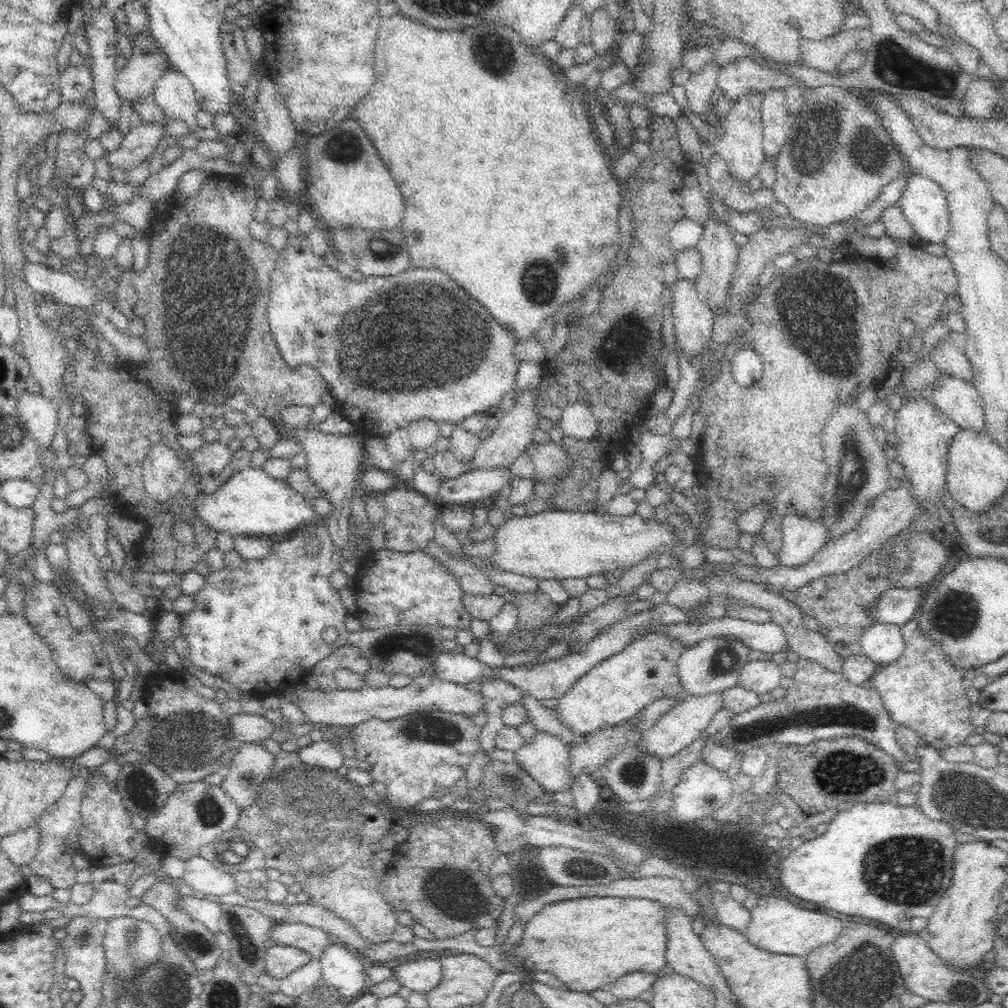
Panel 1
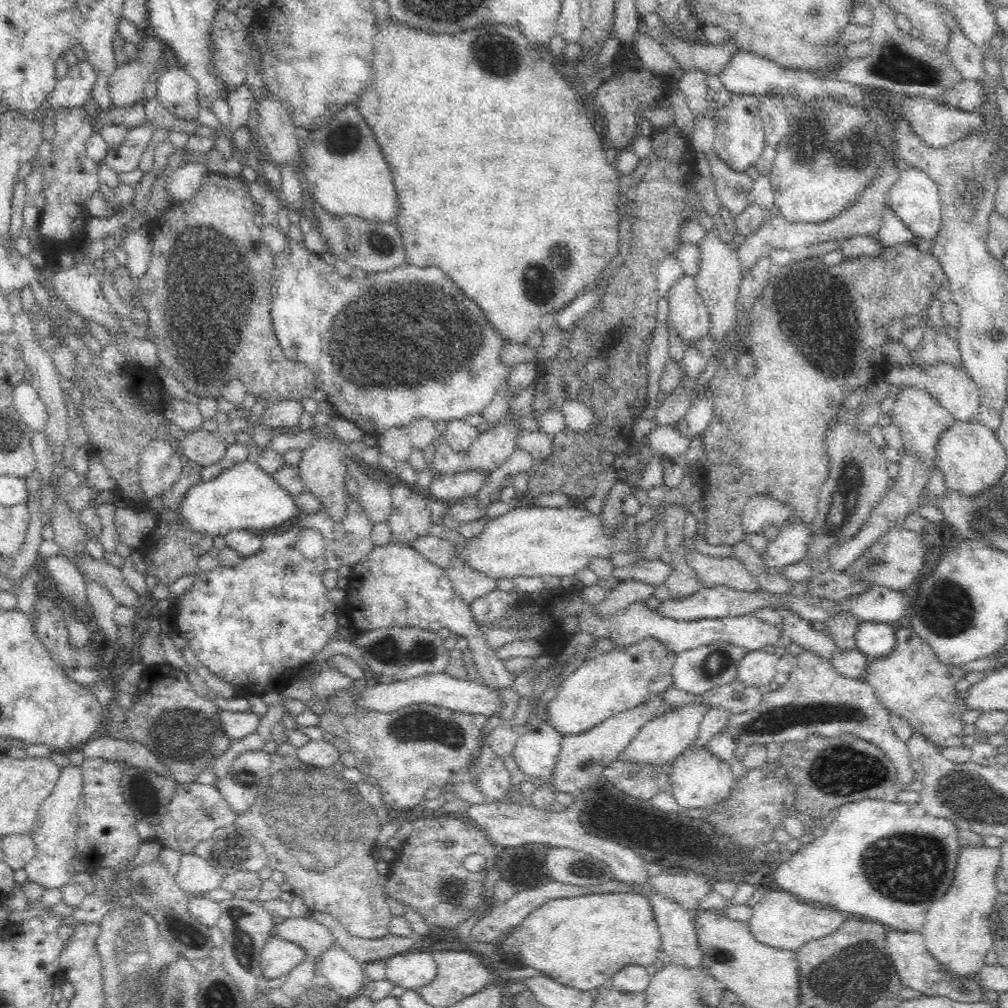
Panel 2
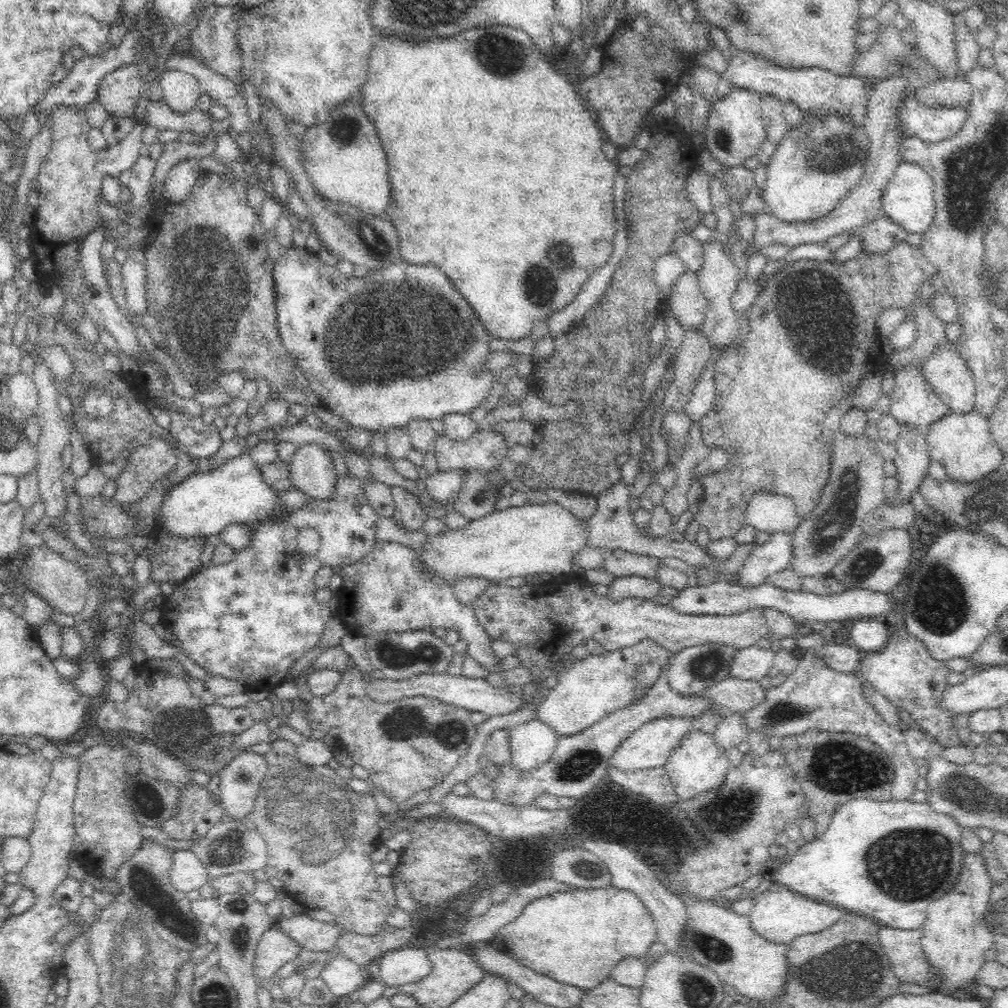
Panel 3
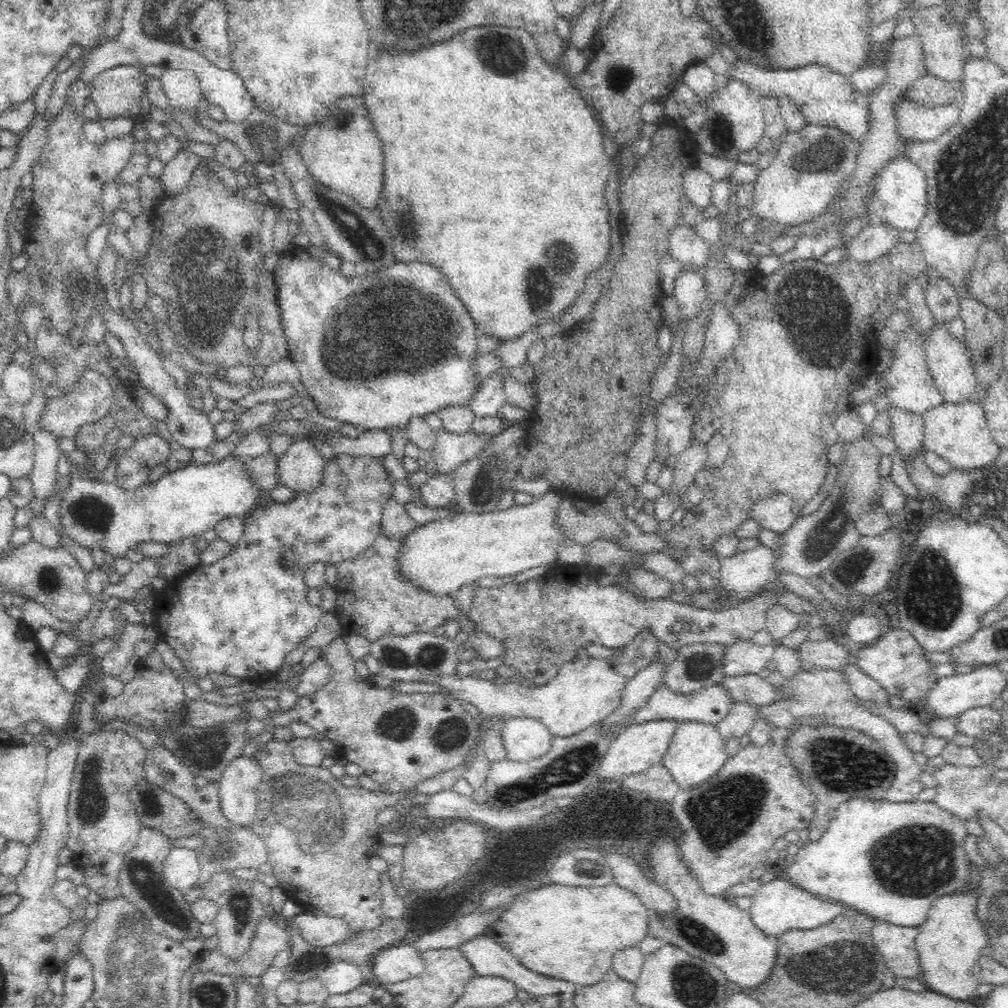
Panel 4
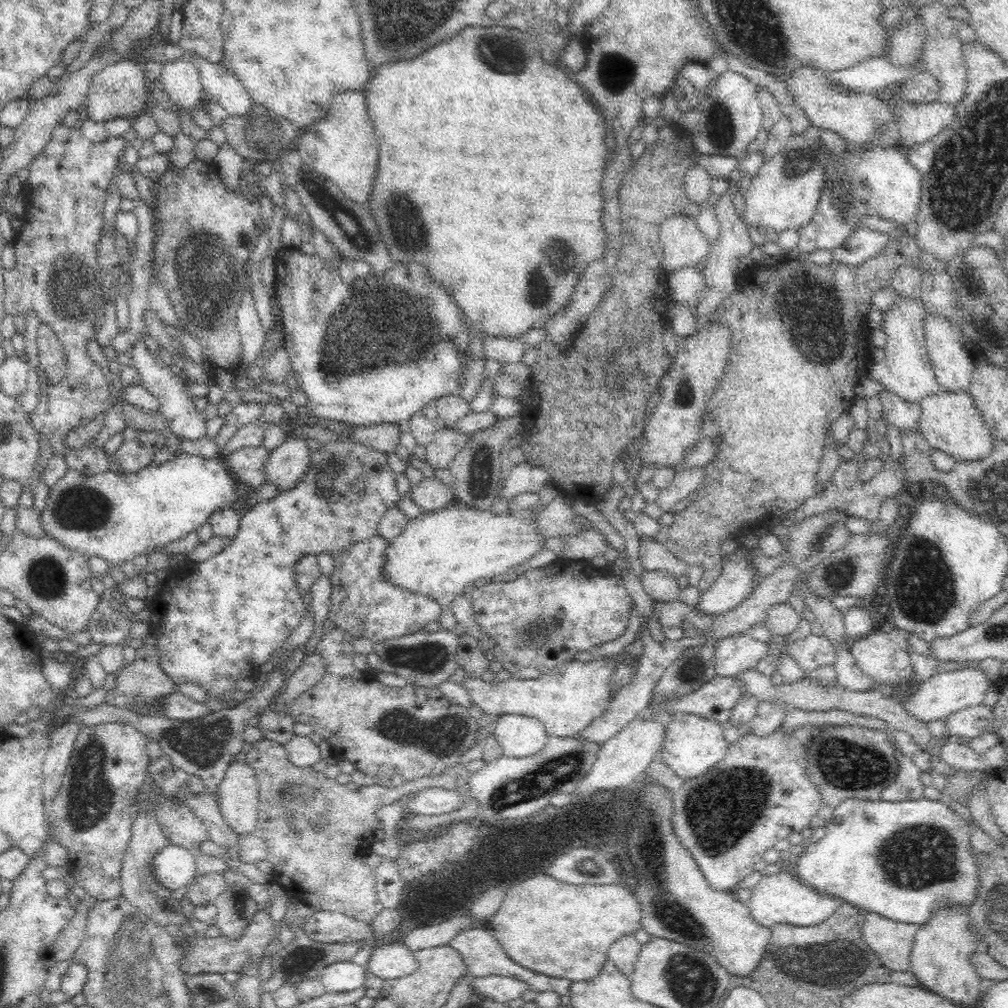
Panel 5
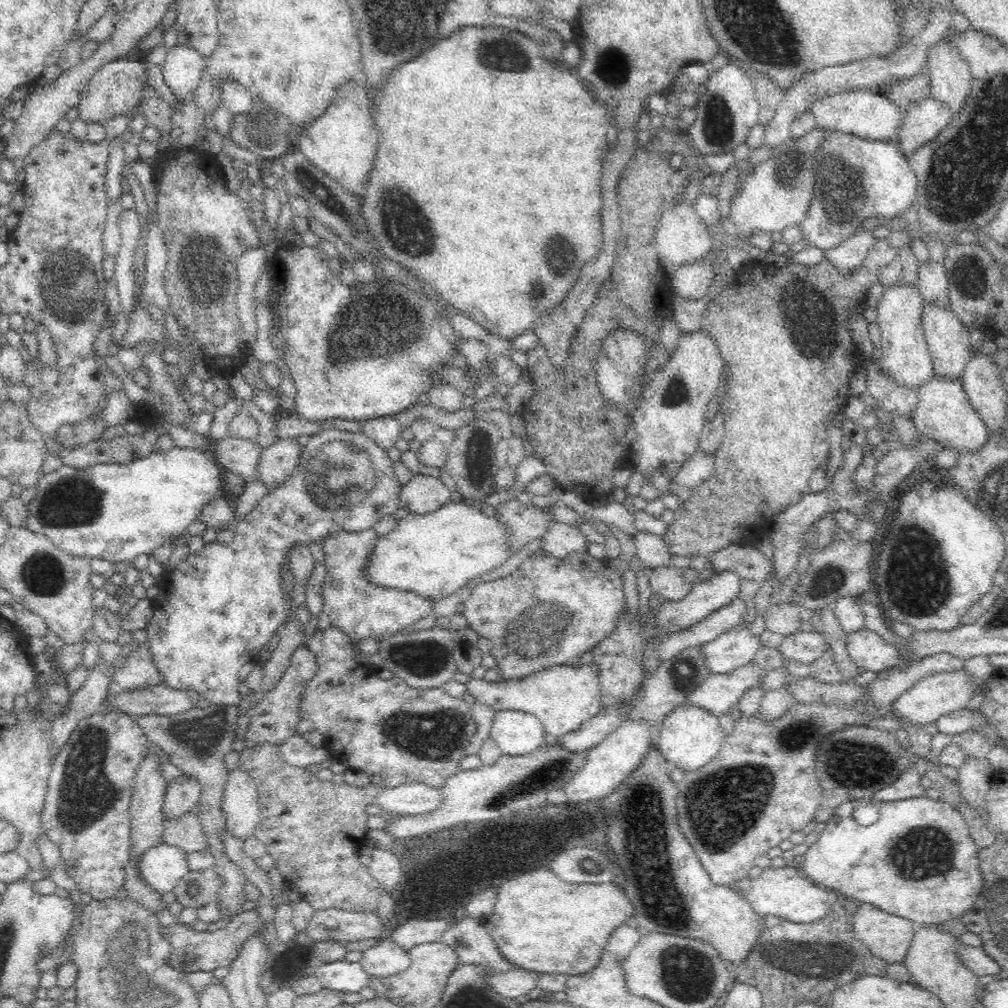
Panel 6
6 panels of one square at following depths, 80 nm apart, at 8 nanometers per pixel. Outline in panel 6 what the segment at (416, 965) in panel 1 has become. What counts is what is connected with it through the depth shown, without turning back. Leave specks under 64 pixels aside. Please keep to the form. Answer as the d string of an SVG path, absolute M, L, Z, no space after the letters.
M388 938L363 951L361 965L371 977L388 978L410 968L409 954Z

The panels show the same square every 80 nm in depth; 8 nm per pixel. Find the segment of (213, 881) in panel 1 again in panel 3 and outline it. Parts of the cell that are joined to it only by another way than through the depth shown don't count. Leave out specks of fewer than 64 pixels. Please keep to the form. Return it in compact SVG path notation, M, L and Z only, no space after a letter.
M191 849L179 850L171 863L170 880L172 884L184 893L199 890L204 885L210 885L212 878L208 876L207 870L199 858Z

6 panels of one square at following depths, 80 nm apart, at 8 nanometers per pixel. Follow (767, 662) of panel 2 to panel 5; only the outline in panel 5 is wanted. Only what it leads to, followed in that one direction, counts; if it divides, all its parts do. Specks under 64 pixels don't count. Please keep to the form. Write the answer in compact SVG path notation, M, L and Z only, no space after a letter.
M750 634L720 639L715 643L715 671L721 677L734 677L756 669L760 660L770 655L768 643L756 641Z

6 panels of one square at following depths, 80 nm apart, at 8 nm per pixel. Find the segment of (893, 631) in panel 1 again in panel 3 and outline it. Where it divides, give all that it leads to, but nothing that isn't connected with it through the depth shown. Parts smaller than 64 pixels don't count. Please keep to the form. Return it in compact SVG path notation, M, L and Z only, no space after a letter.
M878 619L854 620L850 645L863 654L882 650L889 641L892 629Z

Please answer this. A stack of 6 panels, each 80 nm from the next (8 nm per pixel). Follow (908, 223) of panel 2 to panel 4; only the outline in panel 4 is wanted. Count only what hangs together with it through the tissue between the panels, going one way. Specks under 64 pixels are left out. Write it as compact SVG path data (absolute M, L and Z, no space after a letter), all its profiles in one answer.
M896 157L880 174L873 184L873 193L869 202L871 214L898 230L918 230L922 219L926 216L927 178L925 172L917 164L906 157Z

